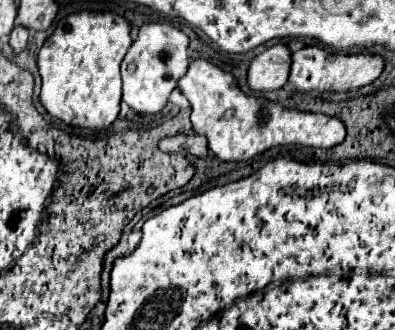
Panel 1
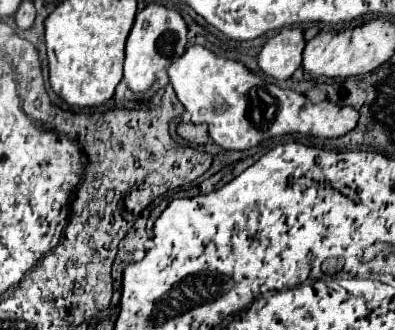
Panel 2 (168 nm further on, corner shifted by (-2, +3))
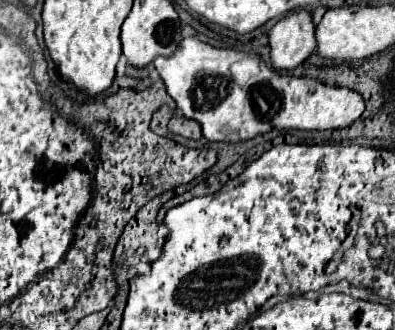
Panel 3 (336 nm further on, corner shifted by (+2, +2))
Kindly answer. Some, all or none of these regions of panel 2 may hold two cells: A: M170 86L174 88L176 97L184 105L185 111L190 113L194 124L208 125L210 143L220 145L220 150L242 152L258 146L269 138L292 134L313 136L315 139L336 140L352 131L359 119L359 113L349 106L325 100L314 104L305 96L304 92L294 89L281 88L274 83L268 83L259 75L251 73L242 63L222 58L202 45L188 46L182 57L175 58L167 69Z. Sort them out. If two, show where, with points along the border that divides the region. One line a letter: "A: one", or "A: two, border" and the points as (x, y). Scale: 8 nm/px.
A: one

